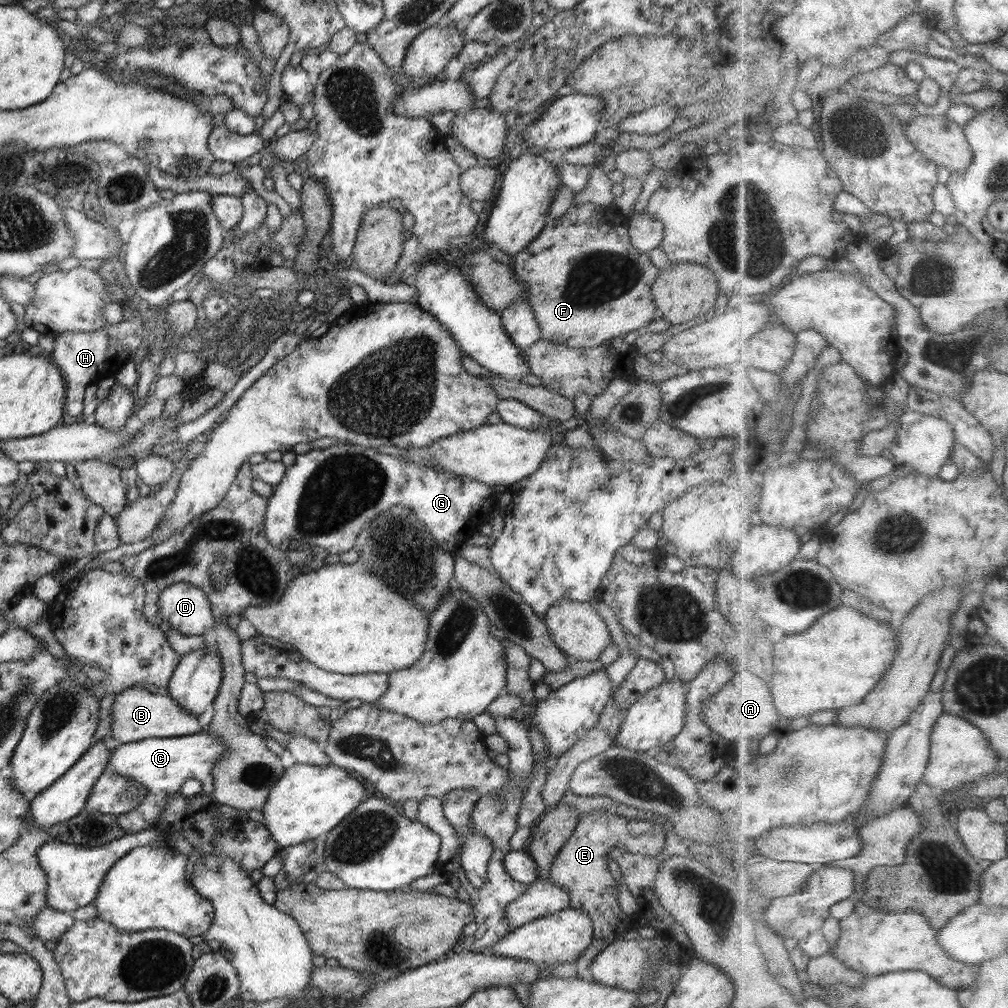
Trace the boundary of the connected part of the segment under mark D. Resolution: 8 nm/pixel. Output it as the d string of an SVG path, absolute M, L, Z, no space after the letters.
M175 583L158 598L158 611L172 629L190 636L208 634L216 620L202 589L189 583Z

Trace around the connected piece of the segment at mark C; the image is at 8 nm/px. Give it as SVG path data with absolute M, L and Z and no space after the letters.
M209 732L172 738L147 738L113 748L106 768L113 770L115 774L135 780L147 790L146 796L142 797L141 803L135 810L116 816L118 824L128 833L153 828L155 819L159 818L167 807L167 797L179 794L182 784L190 778L202 782L201 794L211 794L213 766L218 759L221 759L226 749L223 740L210 735Z

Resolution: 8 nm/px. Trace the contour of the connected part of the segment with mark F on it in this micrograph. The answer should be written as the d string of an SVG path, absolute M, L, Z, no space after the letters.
M578 203L577 205L572 205L565 214L556 217L551 224L544 227L539 232L539 235L522 252L518 252L518 255L514 255L512 258L515 277L527 284L527 292L529 292L528 301L539 324L541 338L544 340L564 345L568 348L594 348L600 346L605 340L612 339L613 337L624 338L629 332L634 332L638 328L647 326L659 314L657 306L653 301L651 286L658 278L661 270L651 262L648 253L638 252L636 248L633 248L631 240L620 236L618 228L608 218L602 216L604 210L606 210L606 207L597 205L596 203Z

